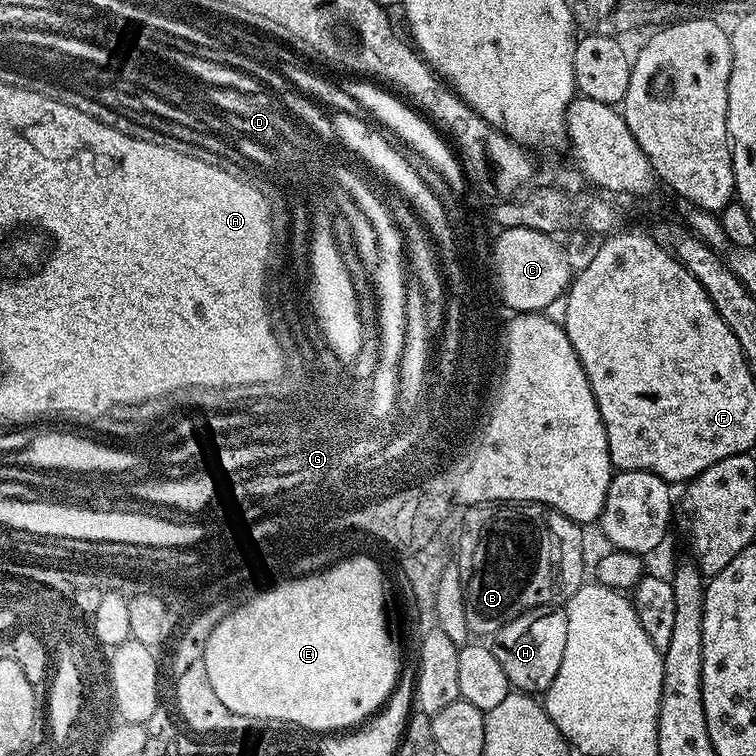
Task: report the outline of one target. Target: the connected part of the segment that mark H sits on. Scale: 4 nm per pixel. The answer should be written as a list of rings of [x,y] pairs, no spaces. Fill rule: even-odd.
[[[560,606],[531,608],[501,628],[494,637],[494,651],[513,689],[529,694],[543,694],[554,682],[562,653],[566,650],[566,614]]]

